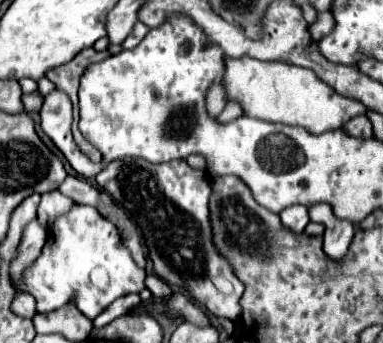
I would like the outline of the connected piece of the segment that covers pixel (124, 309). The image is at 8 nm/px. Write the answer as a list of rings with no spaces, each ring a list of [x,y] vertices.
[[[125,295],[125,297],[119,297],[115,299],[97,319],[93,319],[93,325],[95,327],[103,327],[107,323],[111,323],[113,319],[117,319],[119,315],[125,315],[125,313],[131,313],[137,305],[141,303],[139,295]]]

